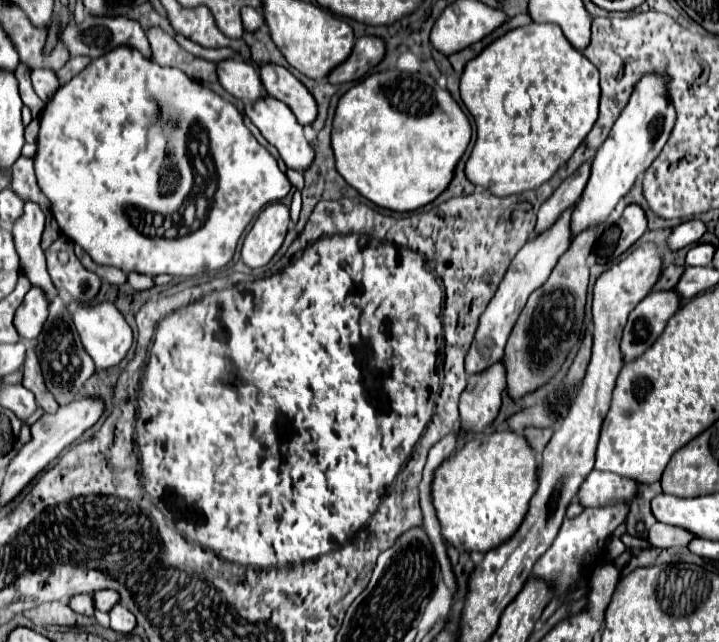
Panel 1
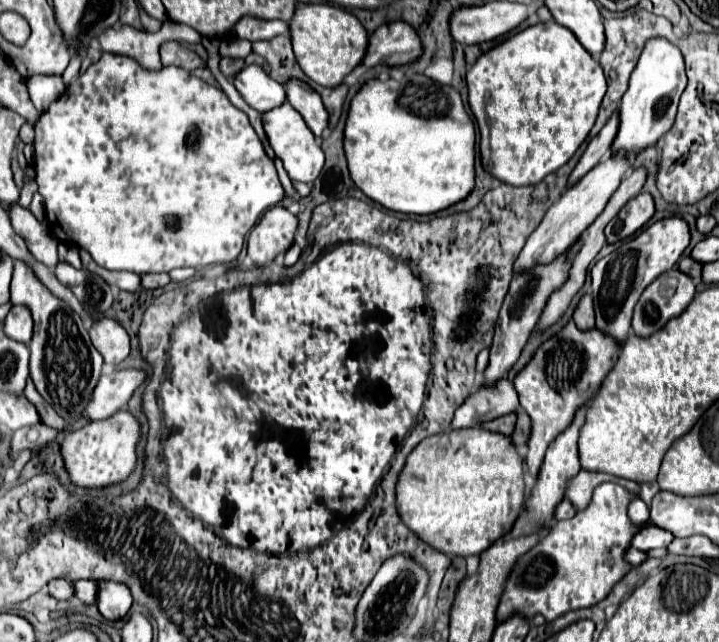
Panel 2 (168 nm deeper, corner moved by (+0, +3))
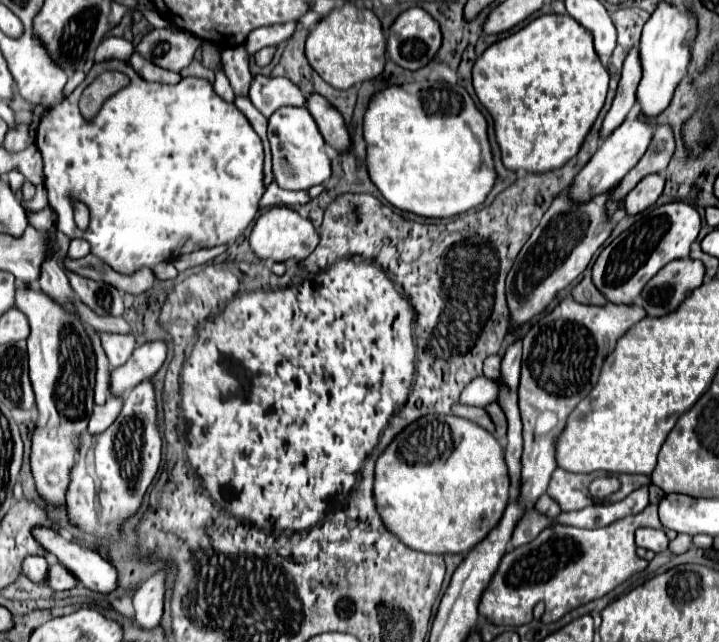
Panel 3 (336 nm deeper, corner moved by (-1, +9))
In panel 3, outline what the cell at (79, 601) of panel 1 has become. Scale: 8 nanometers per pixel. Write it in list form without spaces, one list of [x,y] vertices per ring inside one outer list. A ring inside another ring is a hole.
[[[40,555],[26,557],[26,559],[24,559],[22,573],[28,575],[28,579],[34,581],[34,583],[44,583],[44,581],[46,581],[46,573],[48,573],[48,563],[46,563],[46,559],[40,557]]]

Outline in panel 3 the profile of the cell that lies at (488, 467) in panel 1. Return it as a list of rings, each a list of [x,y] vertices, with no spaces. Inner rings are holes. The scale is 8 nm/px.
[[[428,413],[402,429],[392,443],[378,455],[374,467],[374,501],[386,529],[404,545],[422,553],[460,553],[476,547],[500,521],[508,505],[508,469],[502,445],[480,425],[456,417]]]

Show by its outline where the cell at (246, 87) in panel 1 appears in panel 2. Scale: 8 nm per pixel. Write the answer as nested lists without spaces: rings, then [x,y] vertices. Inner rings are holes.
[[[245,65],[233,79],[235,89],[259,113],[279,107],[285,103],[285,89],[281,83],[273,81],[259,65]]]

